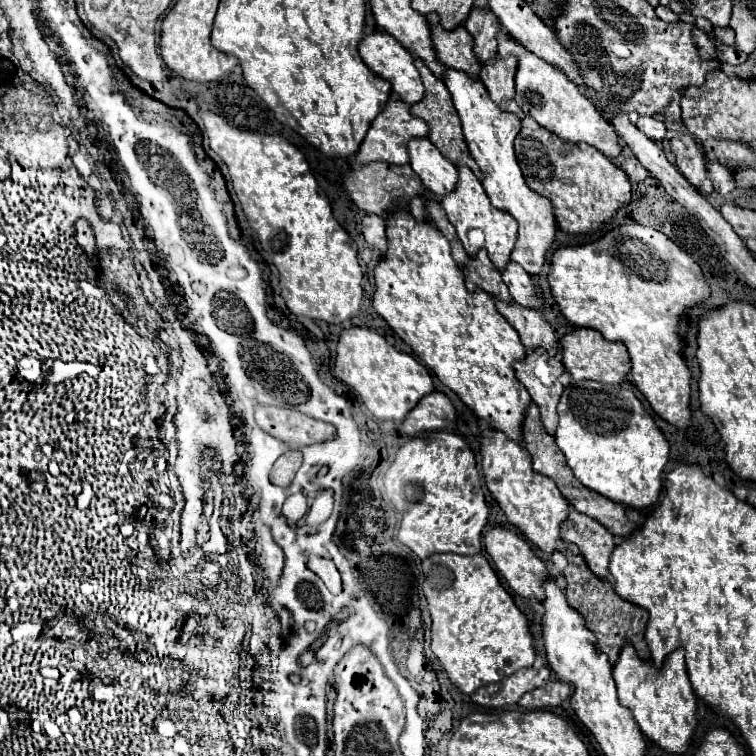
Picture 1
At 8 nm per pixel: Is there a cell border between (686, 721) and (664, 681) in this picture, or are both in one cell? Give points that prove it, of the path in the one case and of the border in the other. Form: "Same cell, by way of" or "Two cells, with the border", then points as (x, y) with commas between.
Same cell, by way of (689, 718)

